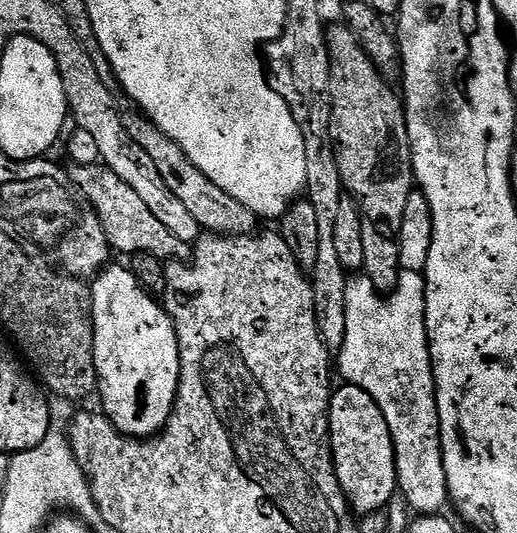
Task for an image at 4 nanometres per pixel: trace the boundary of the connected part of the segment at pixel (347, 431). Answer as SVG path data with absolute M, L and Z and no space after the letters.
M348 383L342 386L334 392L333 404L329 407L329 431L337 478L354 514L379 513L388 510L389 500L399 493L393 435L379 403L375 403L363 387Z

